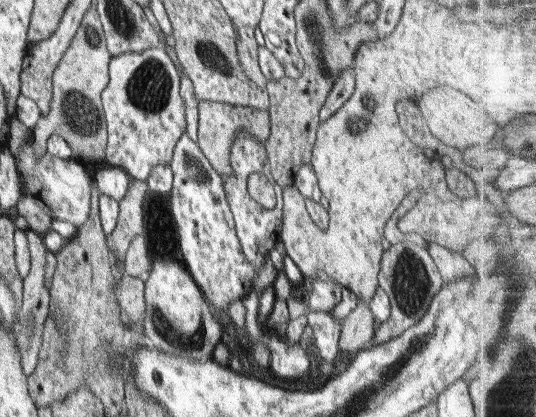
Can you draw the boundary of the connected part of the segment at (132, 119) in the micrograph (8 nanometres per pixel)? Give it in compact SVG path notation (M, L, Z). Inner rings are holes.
M161 45L140 53L119 54L109 63L109 85L102 93L103 114L108 128L107 163L125 169L133 179L145 181L153 166L170 163L178 140L186 132L185 104L179 95L180 78L173 63Z

